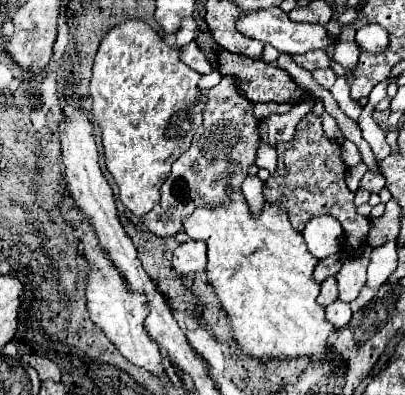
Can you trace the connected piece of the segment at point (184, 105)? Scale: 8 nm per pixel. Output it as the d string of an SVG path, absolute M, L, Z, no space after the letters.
M126 21L118 27L112 27L104 41L100 43L100 49L94 57L94 69L92 69L92 81L90 81L90 97L92 97L92 121L102 129L102 145L104 145L104 157L106 157L106 169L108 173L114 177L116 185L118 185L118 197L120 201L124 203L124 207L134 213L136 217L142 217L146 215L158 201L160 201L160 187L162 187L162 181L166 181L166 177L170 175L170 169L172 169L172 163L190 147L190 135L198 129L198 125L202 123L202 105L206 105L206 101L200 99L200 89L198 89L198 79L200 75L196 71L192 71L188 65L184 65L180 61L180 55L178 55L178 49L176 47L168 47L162 37L152 31L146 23L142 21Z

